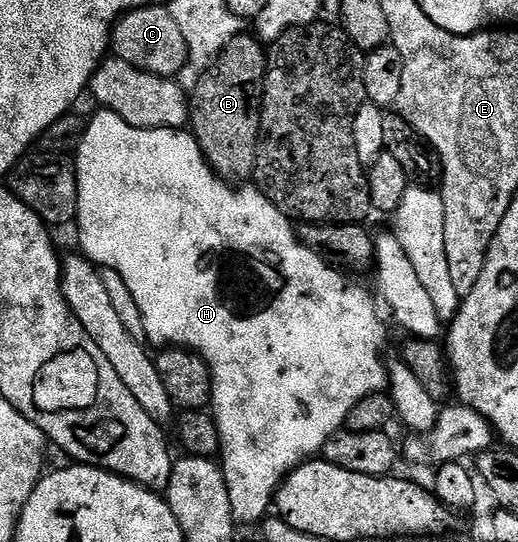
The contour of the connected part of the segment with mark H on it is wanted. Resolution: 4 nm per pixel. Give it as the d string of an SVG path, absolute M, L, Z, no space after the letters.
M106 109L96 110L96 115L91 120L86 120L83 137L79 140L79 146L73 155L75 165L75 176L77 177L77 185L79 186L79 214L77 216L77 228L79 227L79 243L82 254L90 259L96 267L102 269L108 267L113 269L113 273L121 273L121 281L125 281L125 285L129 289L129 293L133 293L133 301L137 301L137 309L141 309L141 321L145 321L145 333L147 334L146 342L148 344L156 343L156 348L163 349L168 345L173 347L186 347L189 351L195 351L209 365L211 370L211 389L213 392L213 418L215 424L219 427L219 450L222 458L227 458L227 464L222 464L221 470L225 477L225 485L229 489L229 501L233 509L233 517L236 524L255 523L262 524L263 520L268 518L269 512L272 510L275 501L275 492L279 486L283 484L283 479L290 471L300 467L302 463L308 462L312 457L318 456L323 450L325 441L329 441L329 437L335 434L346 424L349 409L353 409L362 399L370 395L382 392L387 386L387 363L383 359L383 346L387 343L387 327L383 324L381 316L375 312L375 303L371 300L371 295L359 283L354 283L350 274L344 273L337 266L332 266L327 260L317 256L310 251L303 243L300 242L296 228L291 228L292 220L284 215L281 209L277 209L277 205L273 205L273 201L269 201L269 197L265 197L254 186L243 185L236 189L232 184L225 182L216 175L215 171L207 163L207 158L201 153L199 143L194 135L187 129L176 129L173 127L162 127L161 129L141 129L129 125L121 117L117 117L117 113Z

